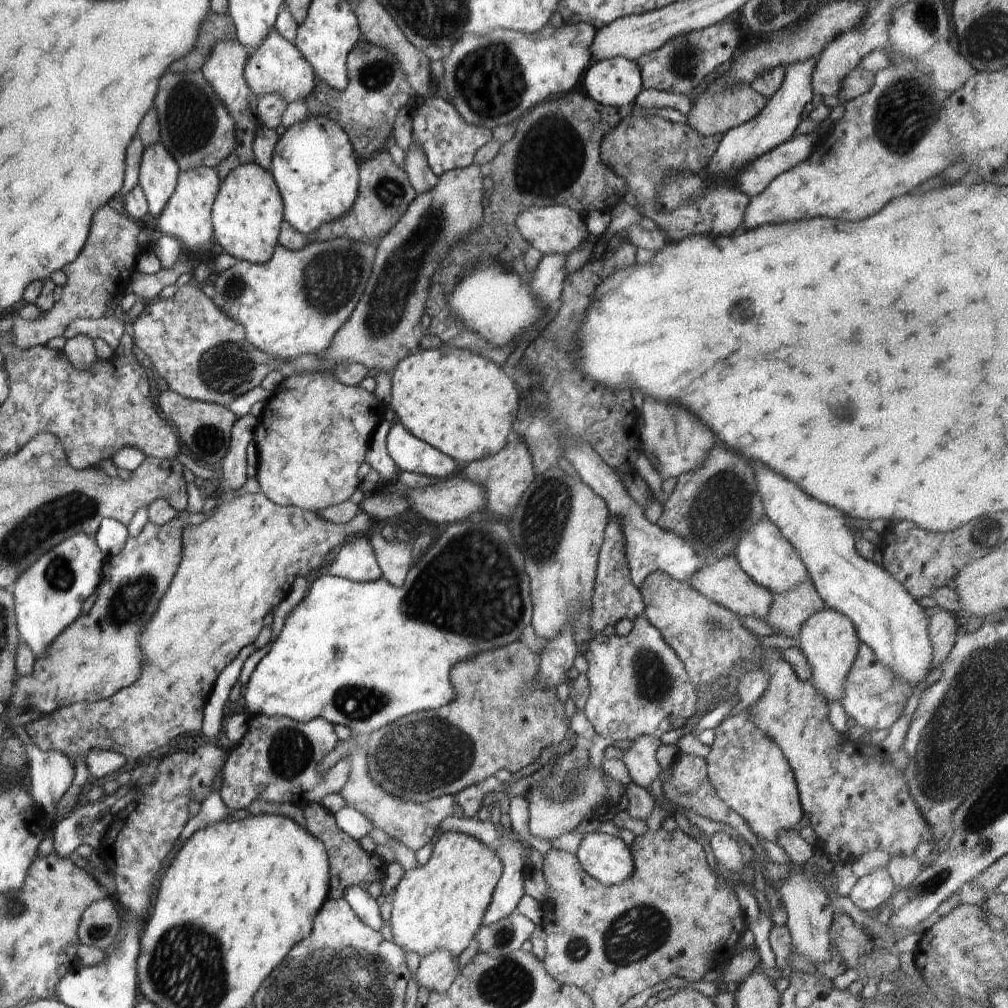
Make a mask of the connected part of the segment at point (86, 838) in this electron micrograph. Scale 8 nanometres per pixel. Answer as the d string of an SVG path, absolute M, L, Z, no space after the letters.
M103 802L75 806L52 827L55 852L60 856L71 856L83 844L99 847L113 820L111 808Z

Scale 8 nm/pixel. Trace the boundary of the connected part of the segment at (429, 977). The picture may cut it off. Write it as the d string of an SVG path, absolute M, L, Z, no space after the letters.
M440 948L421 958L420 966L413 976L420 987L426 986L436 992L443 992L452 985L458 972L458 958Z

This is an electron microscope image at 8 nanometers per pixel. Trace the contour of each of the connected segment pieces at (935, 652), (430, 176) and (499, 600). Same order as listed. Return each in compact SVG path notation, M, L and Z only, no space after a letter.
M942 609L929 618L928 636L932 644L932 666L940 666L954 647L961 627L956 623L956 614Z
M413 142L406 152L403 169L418 195L429 191L438 184L439 177L433 173L425 154Z
M477 512L463 521L454 522L452 526L448 526L440 538L435 538L422 556L412 564L406 581L400 587L392 586L384 578L378 578L373 582L357 582L333 575L320 576L312 582L306 596L286 616L282 631L272 643L270 652L258 662L244 688L242 696L246 699L245 707L250 717L260 713L265 716L286 716L297 722L306 723L320 716L332 725L347 726L355 735L370 735L412 712L436 710L450 704L454 698L454 686L452 686L450 676L456 664L463 663L464 660L475 659L476 656L480 656L480 652L519 641L524 629L531 626L533 605L528 576L524 572L524 558L520 550L514 546L508 526L504 522L490 520L488 516L490 516L488 512Z

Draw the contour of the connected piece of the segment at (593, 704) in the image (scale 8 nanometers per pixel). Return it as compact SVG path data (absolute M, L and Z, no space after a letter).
M643 615L633 621L632 631L627 636L605 636L602 633L592 638L584 656L588 661L587 677L590 681L590 696L584 712L596 734L616 742L634 741L644 735L661 738L666 732L683 727L694 714L698 702L696 686L690 684L678 656Z

